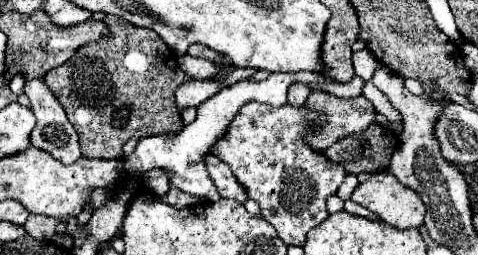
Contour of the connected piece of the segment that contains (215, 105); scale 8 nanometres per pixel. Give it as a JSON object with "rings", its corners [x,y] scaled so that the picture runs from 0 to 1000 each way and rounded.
{"rings":[[[611,282],[611,290],[565,290],[561,314],[552,322],[536,322],[536,314],[506,314],[494,322],[477,345],[464,345],[456,369],[448,369],[439,392],[431,392],[427,408],[414,416],[414,447],[410,471],[393,494],[385,494],[364,549],[356,549],[356,612],[351,612],[351,643],[347,627],[335,643],[326,643],[326,659],[347,667],[356,714],[364,729],[372,729],[377,745],[393,753],[393,761],[414,761],[414,769],[431,769],[435,784],[456,784],[460,761],[444,714],[444,698],[431,675],[427,651],[427,612],[439,596],[444,565],[473,518],[477,478],[490,463],[490,447],[502,431],[502,416],[519,392],[556,392],[556,408],[565,416],[590,416],[598,400],[598,353],[611,322],[665,322],[665,329],[686,329],[695,322],[682,298],[669,298],[665,282]]]}

